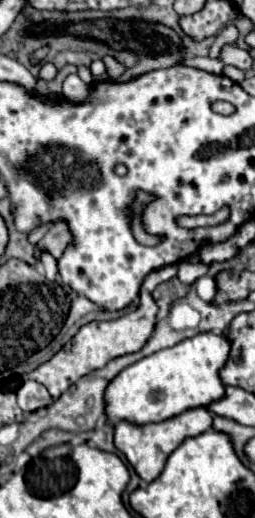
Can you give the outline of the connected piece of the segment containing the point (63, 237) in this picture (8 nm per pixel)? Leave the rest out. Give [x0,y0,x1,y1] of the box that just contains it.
[35,220,73,258]

